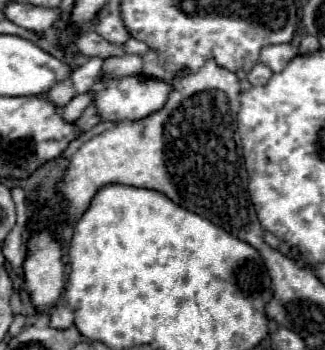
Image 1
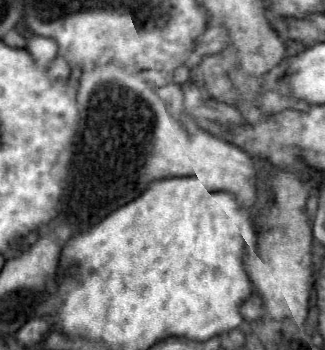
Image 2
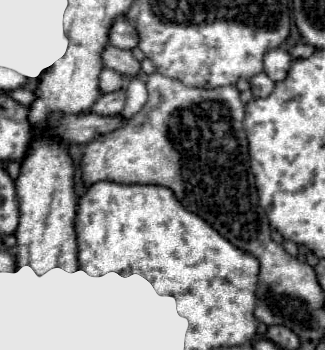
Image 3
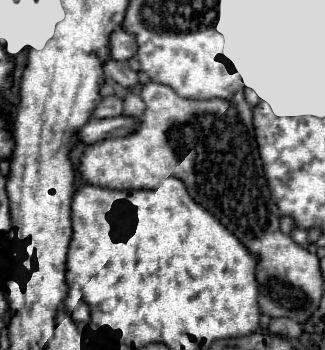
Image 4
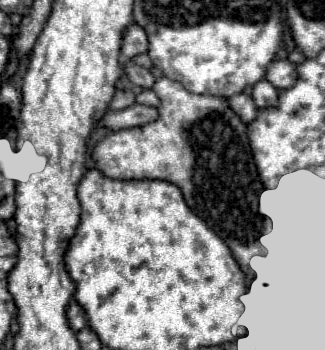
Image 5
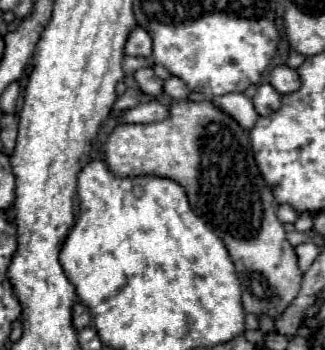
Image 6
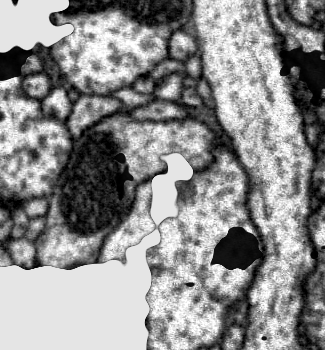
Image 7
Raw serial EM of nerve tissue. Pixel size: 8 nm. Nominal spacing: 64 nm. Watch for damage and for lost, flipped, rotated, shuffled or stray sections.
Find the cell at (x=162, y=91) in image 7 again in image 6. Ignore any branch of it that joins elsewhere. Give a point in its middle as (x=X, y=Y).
(x=147, y=81)

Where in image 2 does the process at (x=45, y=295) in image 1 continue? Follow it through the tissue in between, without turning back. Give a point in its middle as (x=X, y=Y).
(x=283, y=270)

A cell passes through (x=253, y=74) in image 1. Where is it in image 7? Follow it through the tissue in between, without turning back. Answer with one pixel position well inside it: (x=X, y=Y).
(x=57, y=105)

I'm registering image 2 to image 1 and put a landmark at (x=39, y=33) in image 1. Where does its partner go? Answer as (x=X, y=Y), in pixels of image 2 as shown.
(x=290, y=42)

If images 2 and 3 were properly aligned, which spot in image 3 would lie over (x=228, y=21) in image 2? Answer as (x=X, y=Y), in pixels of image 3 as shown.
(x=101, y=12)

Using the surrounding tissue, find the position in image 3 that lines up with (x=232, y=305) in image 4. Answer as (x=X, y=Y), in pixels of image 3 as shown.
(x=225, y=312)

